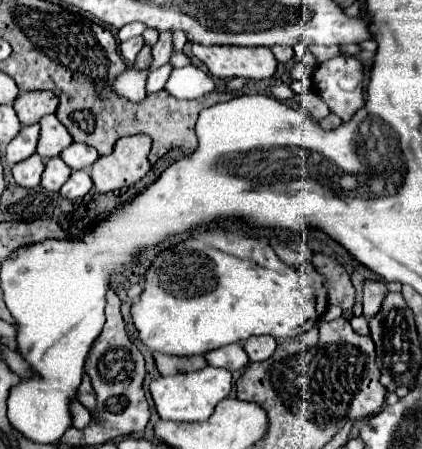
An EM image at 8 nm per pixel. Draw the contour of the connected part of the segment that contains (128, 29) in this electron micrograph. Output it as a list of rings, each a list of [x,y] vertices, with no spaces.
[[[130,23],[130,25],[124,25],[122,29],[120,29],[120,33],[118,33],[118,37],[120,37],[120,41],[128,41],[130,37],[136,37],[136,35],[142,35],[144,33],[144,29],[146,29],[146,25],[144,23]]]

